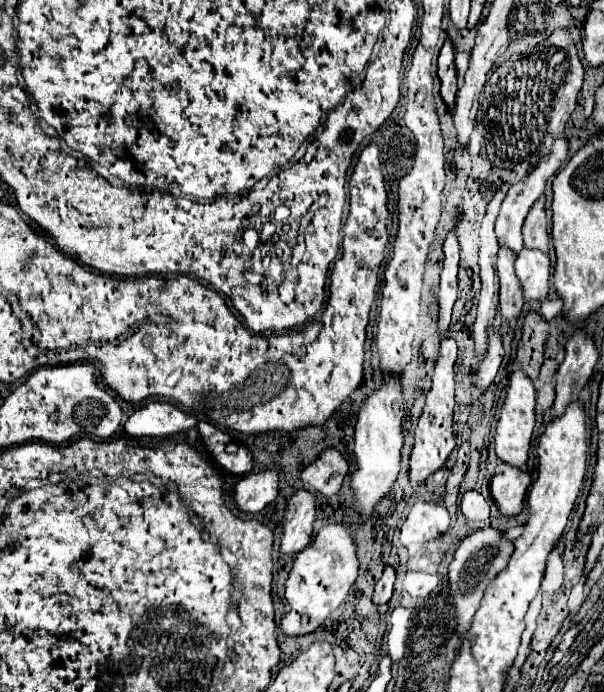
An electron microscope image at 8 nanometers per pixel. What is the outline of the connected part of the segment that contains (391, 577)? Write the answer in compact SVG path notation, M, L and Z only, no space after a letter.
M385 567L381 579L375 585L375 593L373 593L373 603L375 605L389 603L391 593L393 593L393 583L395 583L395 569L393 567Z

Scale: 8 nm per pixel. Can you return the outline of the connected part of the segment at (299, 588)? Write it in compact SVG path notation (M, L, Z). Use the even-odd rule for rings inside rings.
M331 523L325 525L315 541L299 551L293 559L289 579L285 583L285 597L289 601L289 611L281 619L281 629L289 635L313 633L347 597L351 585L357 579L357 545L353 539L353 525Z

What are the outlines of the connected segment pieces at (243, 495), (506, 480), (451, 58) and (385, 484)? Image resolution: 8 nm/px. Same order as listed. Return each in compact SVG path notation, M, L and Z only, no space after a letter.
M279 471L245 475L235 487L235 503L245 513L257 513L279 495Z
M497 465L495 467L495 477L491 479L491 495L499 507L499 511L503 515L519 515L521 509L523 509L523 503L525 503L525 495L527 495L527 489L531 485L531 475L527 471L521 471L517 467L511 467L511 465Z
M445 41L439 53L439 79L441 79L441 97L449 109L455 107L457 93L457 67L455 67L455 49L453 41Z
M399 373L389 375L383 385L361 403L357 425L355 425L355 457L357 471L351 477L351 487L355 491L355 507L359 513L371 515L375 503L391 491L391 485L399 473L401 447L403 447L403 395Z

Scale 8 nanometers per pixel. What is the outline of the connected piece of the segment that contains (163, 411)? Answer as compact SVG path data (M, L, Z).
M151 401L137 409L125 423L125 431L133 437L167 437L195 427L197 419L179 407L163 401Z

